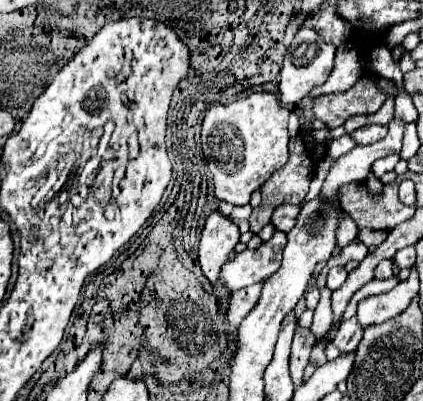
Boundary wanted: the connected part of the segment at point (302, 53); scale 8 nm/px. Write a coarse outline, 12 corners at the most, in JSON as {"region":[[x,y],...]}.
{"region":[[312,28],[294,36],[280,70],[294,108],[332,72],[336,48]]}

